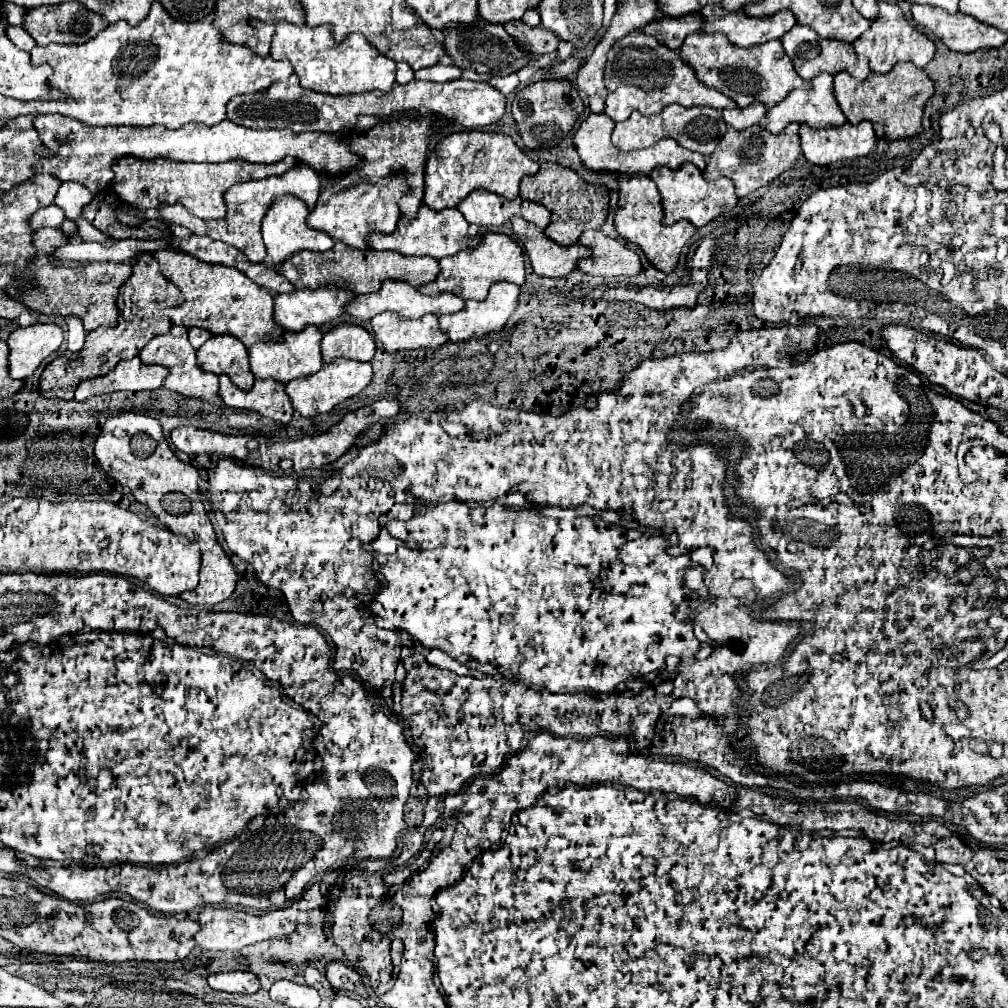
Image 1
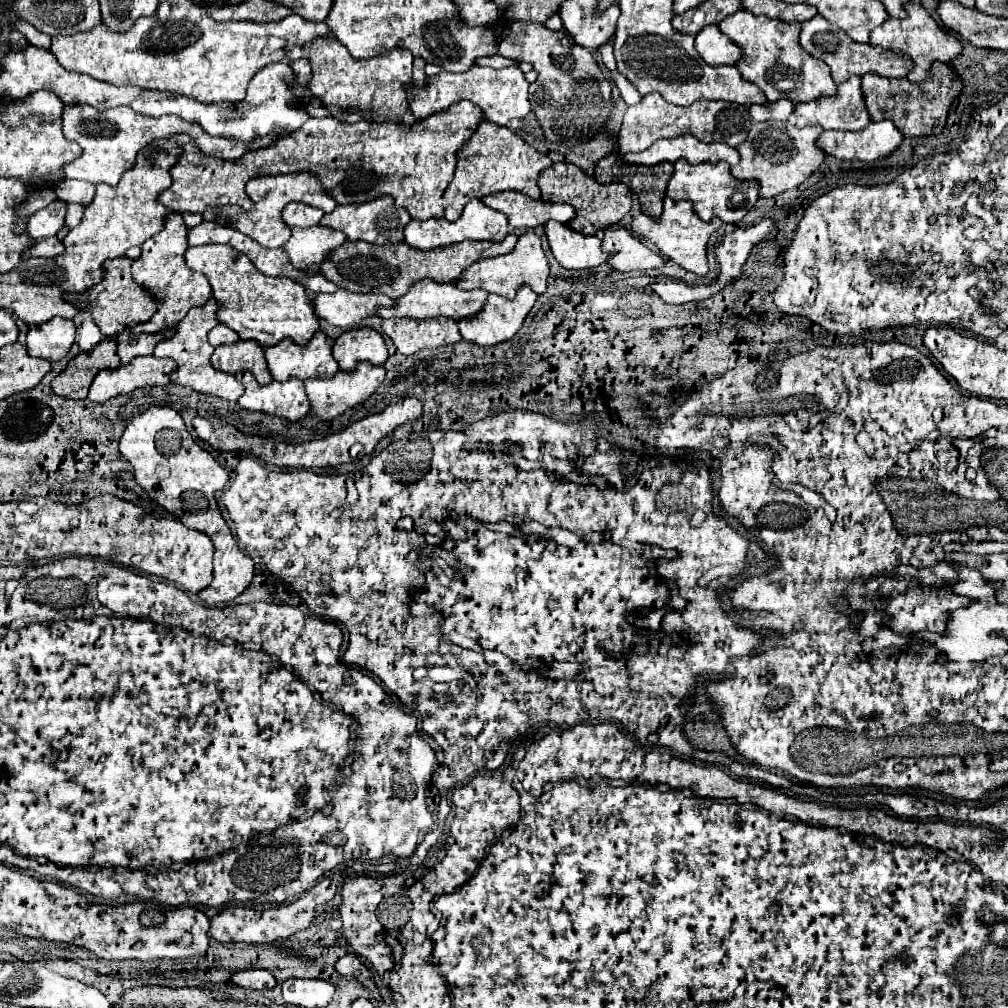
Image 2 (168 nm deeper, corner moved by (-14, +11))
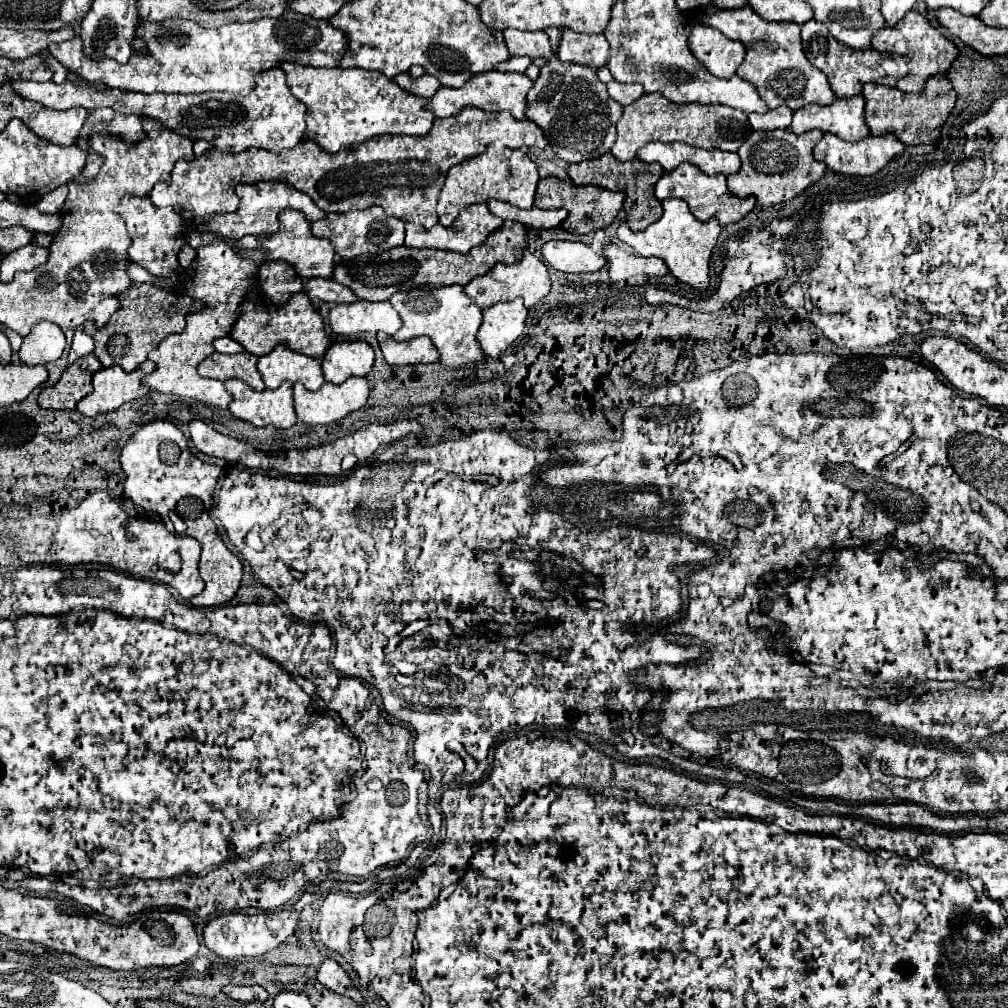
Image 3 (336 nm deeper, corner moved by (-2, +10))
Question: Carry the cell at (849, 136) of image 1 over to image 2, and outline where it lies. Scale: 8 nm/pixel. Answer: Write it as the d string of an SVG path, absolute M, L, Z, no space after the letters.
M892 121L870 123L858 133L824 131L818 139L818 147L836 159L866 161L872 163L894 153L902 145L902 133Z

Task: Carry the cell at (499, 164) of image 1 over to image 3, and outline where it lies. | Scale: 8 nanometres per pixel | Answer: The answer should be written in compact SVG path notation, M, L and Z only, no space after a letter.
M488 146L482 154L468 158L468 162L456 164L454 168L448 170L444 188L438 198L440 224L450 226L462 208L476 202L486 202L488 198L514 204L518 208L532 208L538 178L540 176L538 176L536 164L522 150L510 150L504 146Z

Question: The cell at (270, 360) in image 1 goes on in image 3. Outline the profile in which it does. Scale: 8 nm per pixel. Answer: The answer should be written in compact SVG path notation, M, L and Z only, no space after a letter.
M276 346L270 354L258 358L258 372L266 388L276 388L284 380L302 382L308 390L318 390L324 384L324 374L318 358L308 358L286 346Z

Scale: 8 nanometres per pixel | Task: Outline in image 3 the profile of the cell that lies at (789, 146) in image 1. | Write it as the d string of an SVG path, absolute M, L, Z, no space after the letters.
M754 130L738 150L742 166L738 174L728 176L728 190L738 198L756 196L758 206L792 200L810 184L820 180L826 170L826 166L812 156L812 148L820 138L822 130L810 130L806 134L794 134L790 130Z

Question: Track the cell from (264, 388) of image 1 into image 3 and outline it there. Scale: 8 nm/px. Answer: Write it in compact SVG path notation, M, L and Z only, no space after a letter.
M230 378L224 382L226 390L232 394L230 412L238 420L246 420L254 426L274 424L276 428L290 428L296 422L294 400L292 400L292 384L282 382L276 390L256 392L246 382L238 378Z

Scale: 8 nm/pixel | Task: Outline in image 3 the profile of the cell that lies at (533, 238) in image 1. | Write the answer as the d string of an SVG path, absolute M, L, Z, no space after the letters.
M550 240L542 248L542 256L554 270L572 274L596 272L606 264L606 260L584 242Z

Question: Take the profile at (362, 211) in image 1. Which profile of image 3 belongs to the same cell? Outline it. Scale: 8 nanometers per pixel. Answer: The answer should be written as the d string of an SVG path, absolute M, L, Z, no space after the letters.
M370 206L366 210L346 212L346 214L326 214L326 218L312 222L312 234L316 238L328 238L336 254L342 260L350 260L360 254L382 254L394 246L404 244L404 222L388 216L380 206Z

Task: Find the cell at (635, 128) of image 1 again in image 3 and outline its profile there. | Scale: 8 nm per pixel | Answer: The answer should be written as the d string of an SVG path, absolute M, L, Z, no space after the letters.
M642 94L636 102L624 108L622 118L616 122L618 138L612 146L612 154L626 162L636 156L636 150L646 146L650 140L660 142L686 142L696 148L718 148L736 152L742 142L750 136L752 126L748 124L748 116L742 114L742 110L734 110L728 106L702 106L700 102L692 102L686 106L678 106L674 102L666 102L662 94Z

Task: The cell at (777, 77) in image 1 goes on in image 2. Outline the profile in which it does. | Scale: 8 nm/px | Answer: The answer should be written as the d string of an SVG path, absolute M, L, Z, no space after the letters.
M740 9L720 21L718 27L724 35L740 45L742 57L736 67L742 77L746 77L746 81L752 81L766 93L768 101L790 99L794 103L804 103L836 93L836 83L830 77L830 67L802 49L798 41L802 29L800 23L776 21L764 15L756 17L754 13Z

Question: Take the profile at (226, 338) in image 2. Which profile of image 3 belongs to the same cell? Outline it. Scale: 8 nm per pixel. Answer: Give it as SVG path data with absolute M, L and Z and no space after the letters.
M226 336L226 338L214 340L214 350L224 352L224 354L236 354L236 352L240 352L240 350L244 350L244 348L242 348L238 342L234 342L230 336Z

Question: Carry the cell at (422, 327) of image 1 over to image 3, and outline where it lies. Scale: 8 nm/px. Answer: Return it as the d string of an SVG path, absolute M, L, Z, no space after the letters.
M378 334L378 344L386 362L392 366L438 362L438 350L434 350L434 344L426 336L412 338L410 342L396 342L386 334Z

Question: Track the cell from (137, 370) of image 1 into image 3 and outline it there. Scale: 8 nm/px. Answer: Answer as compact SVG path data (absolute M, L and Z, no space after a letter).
M146 360L138 370L124 372L120 366L102 368L92 378L92 392L78 402L78 410L84 416L96 416L100 412L116 410L124 402L142 398L148 394L148 386L142 384L142 376L154 370L154 362Z

